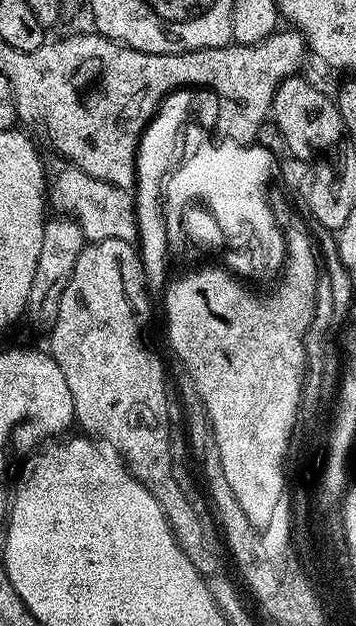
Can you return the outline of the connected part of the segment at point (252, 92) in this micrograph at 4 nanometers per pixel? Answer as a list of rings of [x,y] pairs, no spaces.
[[[278,30],[258,44],[238,44],[230,42],[222,48],[204,48],[197,50],[199,62],[191,68],[191,83],[188,87],[198,90],[210,88],[221,100],[237,107],[239,115],[245,119],[244,139],[256,141],[259,126],[270,119],[273,95],[287,76],[294,75],[297,68],[307,57],[307,45],[304,36],[296,30]]]

